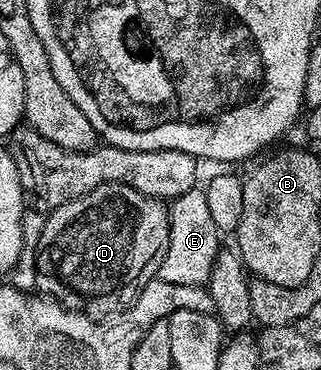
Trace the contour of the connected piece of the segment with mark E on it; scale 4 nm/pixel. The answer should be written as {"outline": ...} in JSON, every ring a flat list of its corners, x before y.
{"outline":[[192,189,170,200,171,229,169,249,159,266,158,278,173,281,177,285,201,287,210,281,211,267,221,248,221,233,213,225,209,204,205,202,205,190]]}

